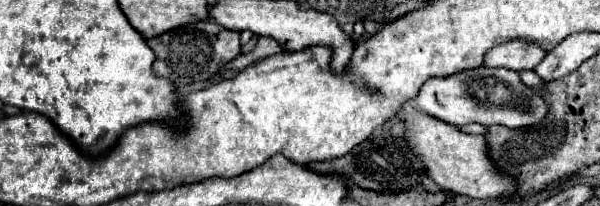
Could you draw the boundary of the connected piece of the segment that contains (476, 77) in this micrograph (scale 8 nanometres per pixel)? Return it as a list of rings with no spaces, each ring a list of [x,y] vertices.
[[[476,67],[448,77],[428,79],[422,85],[420,93],[414,97],[414,105],[420,111],[454,127],[462,127],[468,123],[482,123],[486,127],[504,125],[514,129],[514,127],[536,125],[546,115],[546,103],[520,81],[516,71],[488,69],[488,67]]]

